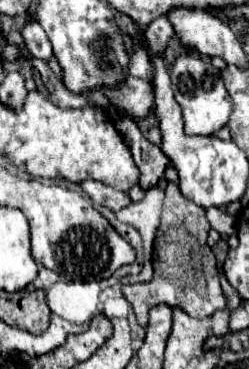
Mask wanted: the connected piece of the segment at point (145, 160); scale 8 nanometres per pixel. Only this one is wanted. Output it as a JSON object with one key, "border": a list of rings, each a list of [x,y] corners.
{"border":[[[118,115],[114,125],[116,125],[118,133],[122,135],[122,139],[128,143],[132,157],[140,169],[140,187],[146,191],[146,189],[158,185],[158,179],[162,177],[164,169],[170,163],[168,157],[160,151],[160,147],[146,141],[146,137],[140,133],[134,119]]]}

